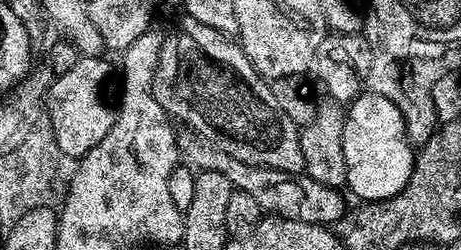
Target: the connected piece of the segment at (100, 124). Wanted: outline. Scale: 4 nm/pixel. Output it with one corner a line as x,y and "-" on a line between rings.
104,56
77,57
75,64
61,73
50,86
50,113
52,131
61,155
79,160
110,132
116,119
116,110
108,103
108,62

